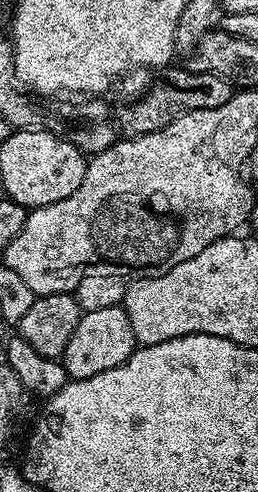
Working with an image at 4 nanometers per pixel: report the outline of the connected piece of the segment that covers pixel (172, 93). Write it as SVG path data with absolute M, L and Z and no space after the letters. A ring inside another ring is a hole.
M185 66L173 67L166 67L158 75L162 76L146 90L142 100L137 100L134 104L127 105L121 113L116 113L115 123L126 137L158 132L163 126L167 126L173 117L180 116L182 112L223 106L223 102L227 102L234 94L234 85L215 74L191 72Z

